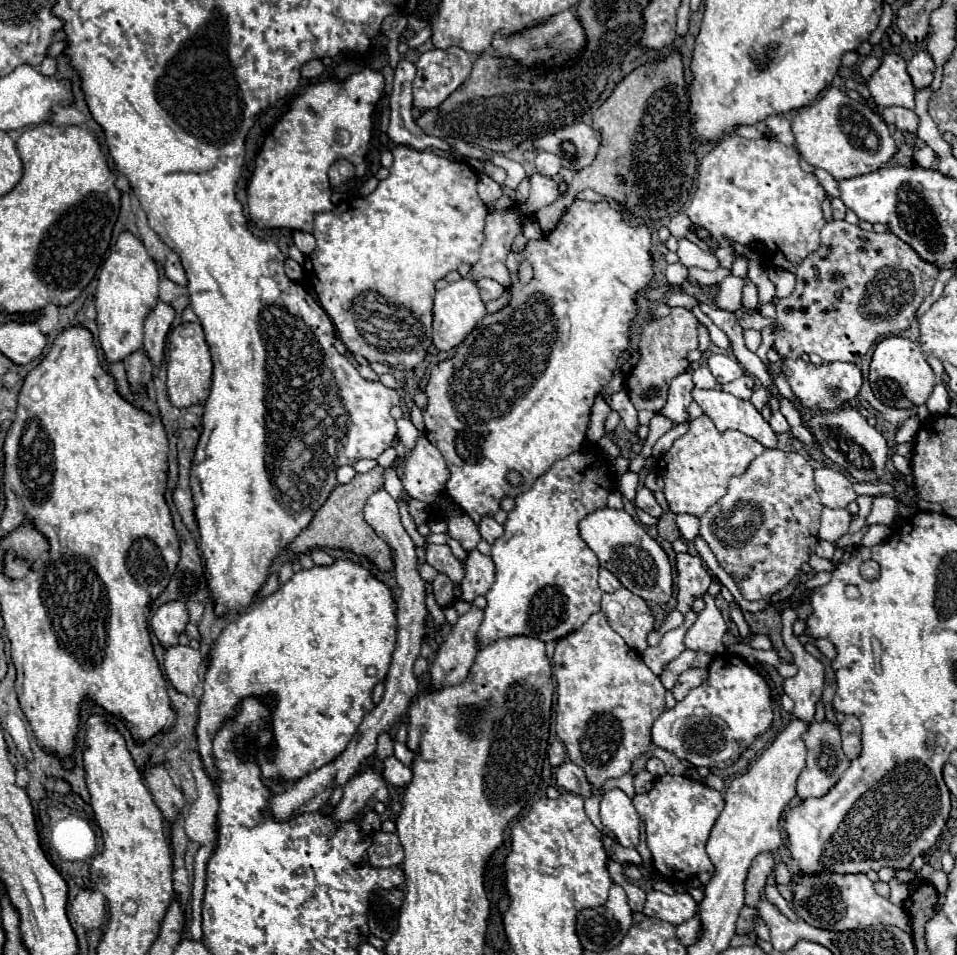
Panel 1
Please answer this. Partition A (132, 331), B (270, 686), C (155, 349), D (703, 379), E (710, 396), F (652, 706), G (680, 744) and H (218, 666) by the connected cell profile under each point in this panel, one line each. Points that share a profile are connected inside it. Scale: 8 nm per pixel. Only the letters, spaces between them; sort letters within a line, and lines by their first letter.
A
B H
C
D
E
F
G

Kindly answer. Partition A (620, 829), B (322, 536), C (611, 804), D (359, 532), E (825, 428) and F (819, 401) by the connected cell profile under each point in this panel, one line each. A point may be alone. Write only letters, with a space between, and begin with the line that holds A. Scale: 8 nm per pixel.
A C
B D
E
F

